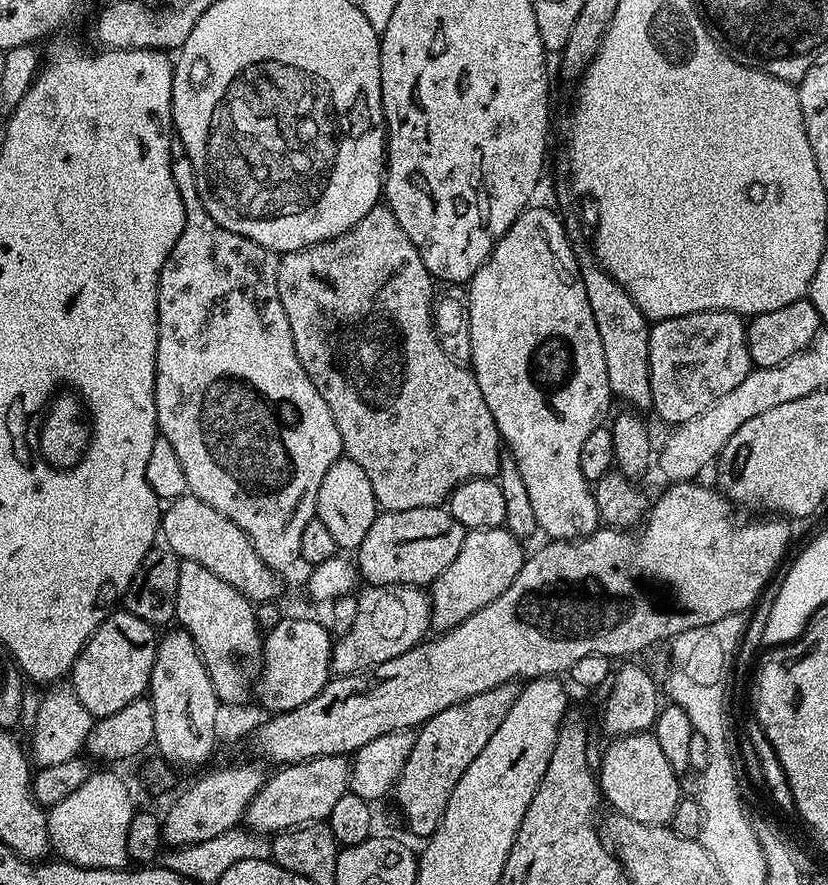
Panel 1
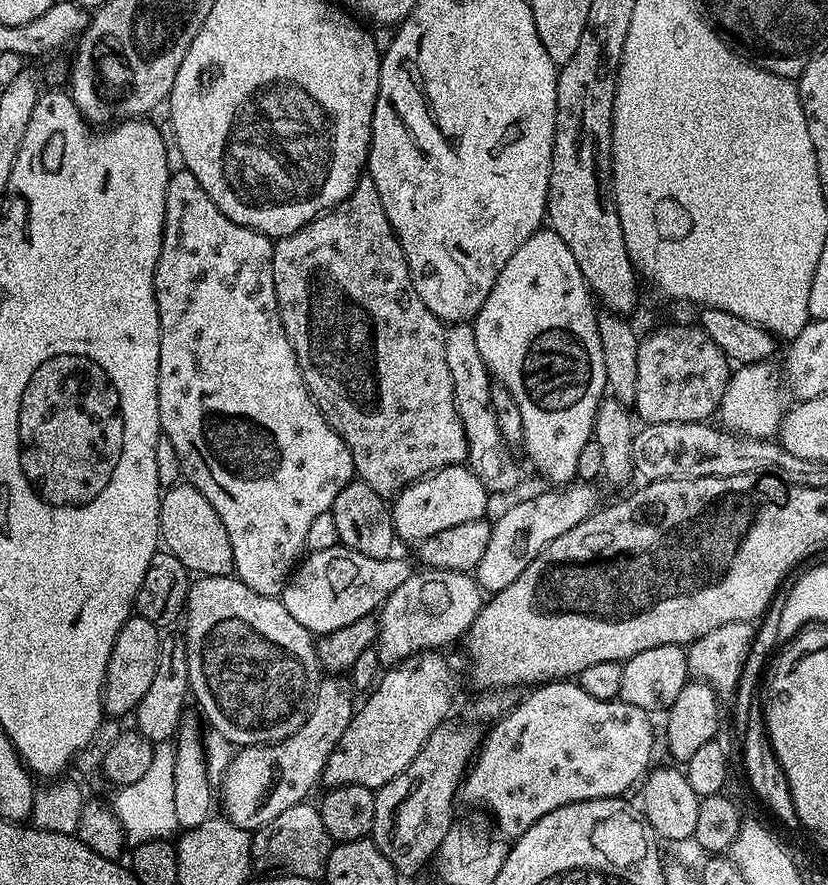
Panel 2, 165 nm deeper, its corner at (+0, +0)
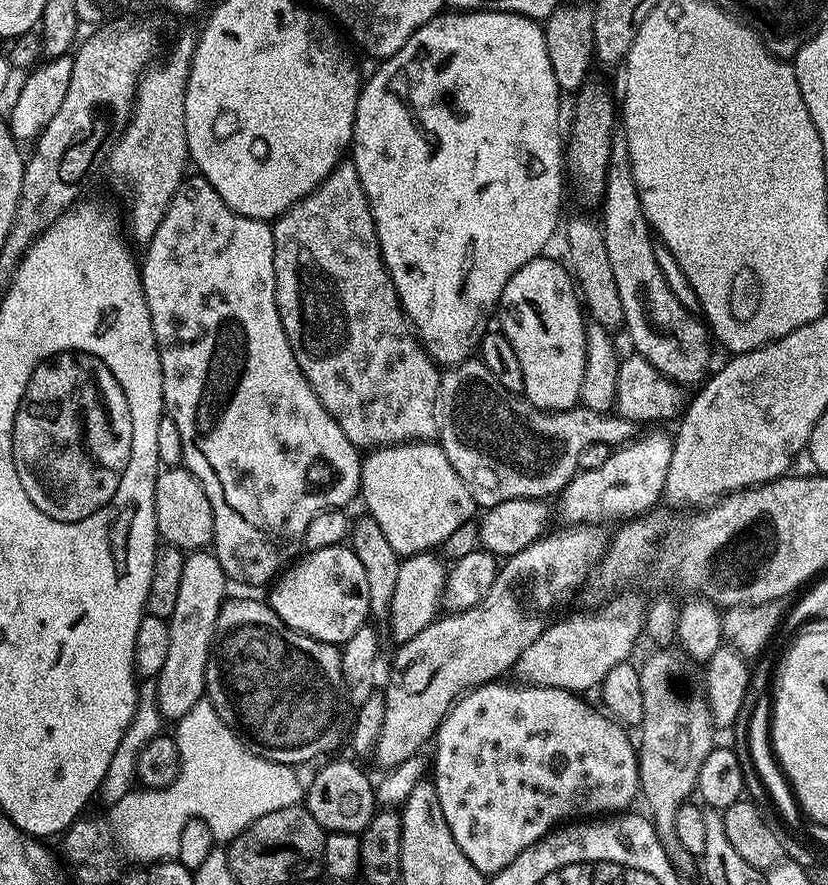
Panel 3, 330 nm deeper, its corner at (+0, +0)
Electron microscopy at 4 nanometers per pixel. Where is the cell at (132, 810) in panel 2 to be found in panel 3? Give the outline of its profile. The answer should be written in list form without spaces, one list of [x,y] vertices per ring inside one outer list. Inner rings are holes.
[[[205,698],[196,702],[189,713],[177,721],[175,728],[174,739],[180,756],[180,770],[175,782],[168,787],[133,789],[109,807],[106,820],[111,837],[130,859],[146,862],[145,864],[177,859],[182,829],[186,822],[193,819],[206,823],[215,841],[230,842],[258,818],[273,813],[274,810],[286,809],[301,803],[304,782],[295,773],[297,771],[289,764],[275,763],[254,752],[228,724],[224,723],[211,700]]]

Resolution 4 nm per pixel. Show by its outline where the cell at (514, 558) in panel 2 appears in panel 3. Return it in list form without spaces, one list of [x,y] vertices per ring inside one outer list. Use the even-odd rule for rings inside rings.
[[[648,432],[639,438],[609,451],[606,462],[598,466],[598,470],[577,471],[575,478],[564,487],[564,491],[559,493],[560,516],[564,519],[565,525],[574,524],[600,524],[612,520],[615,516],[620,518],[635,518],[643,516],[657,507],[656,503],[661,503],[664,494],[664,483],[666,482],[666,470],[670,470],[670,458],[672,457],[672,446],[674,443],[671,435],[664,432]]]

